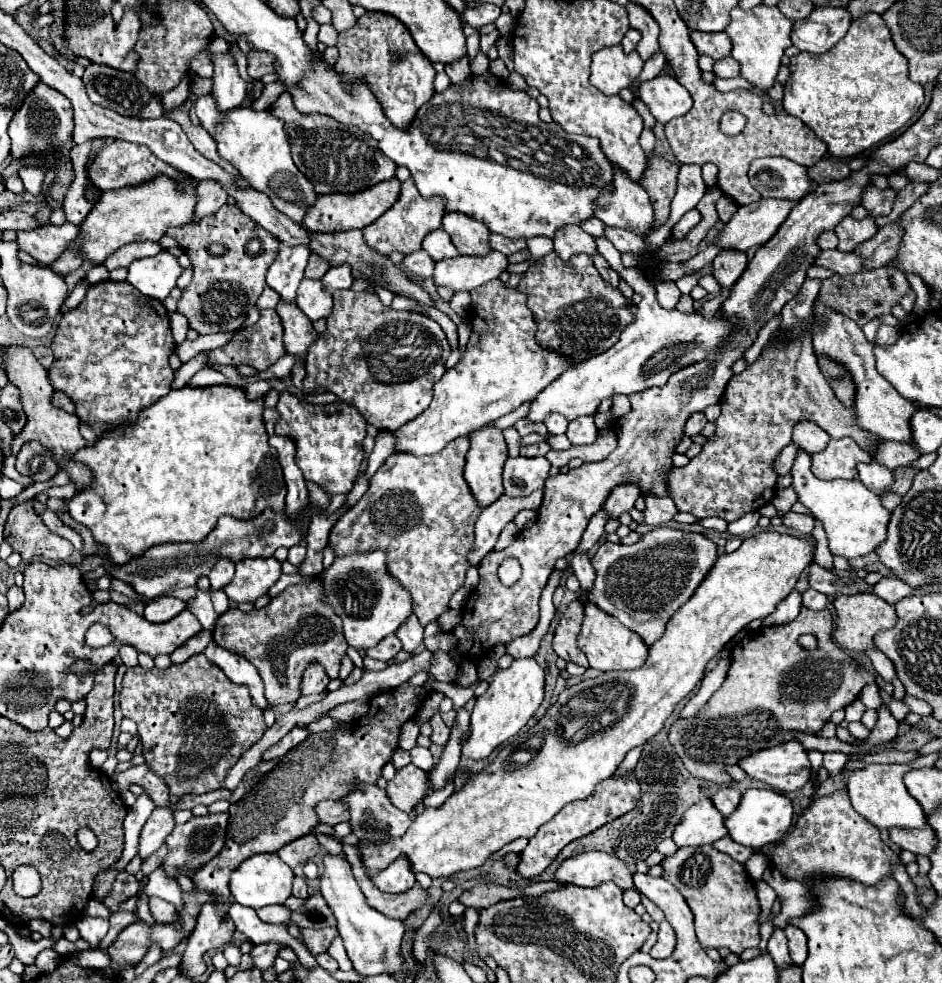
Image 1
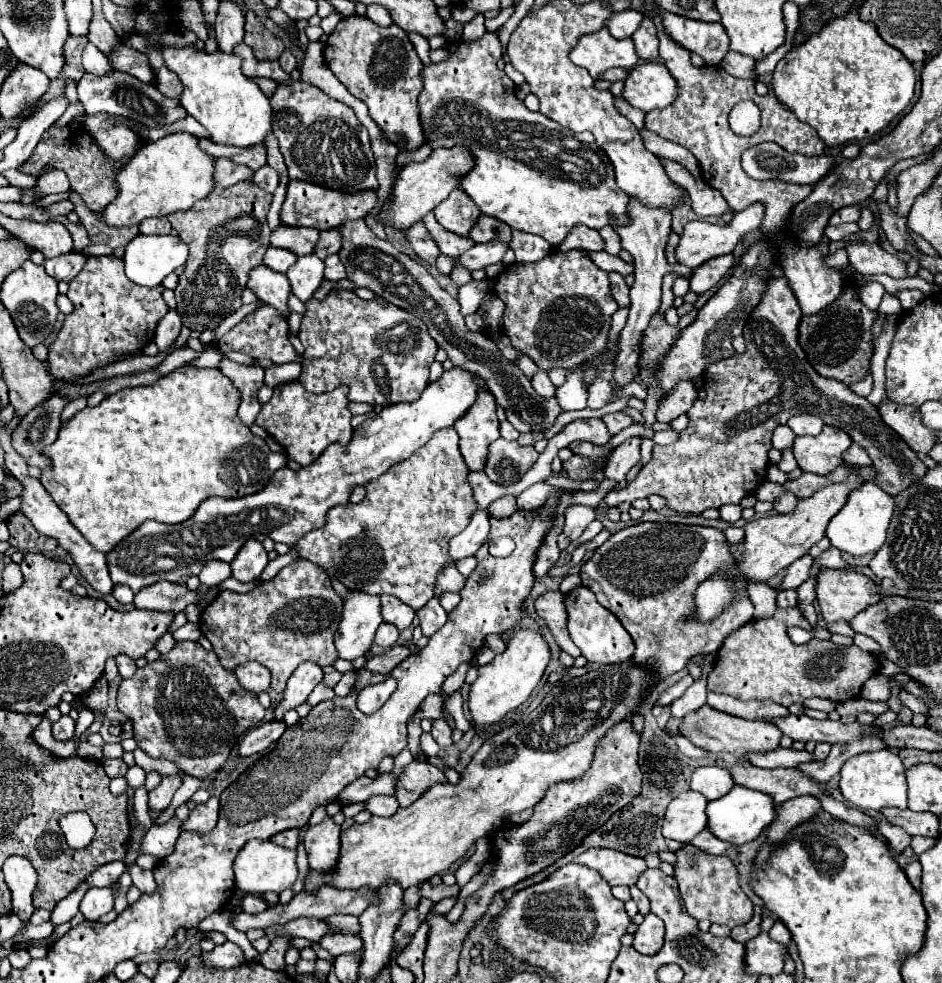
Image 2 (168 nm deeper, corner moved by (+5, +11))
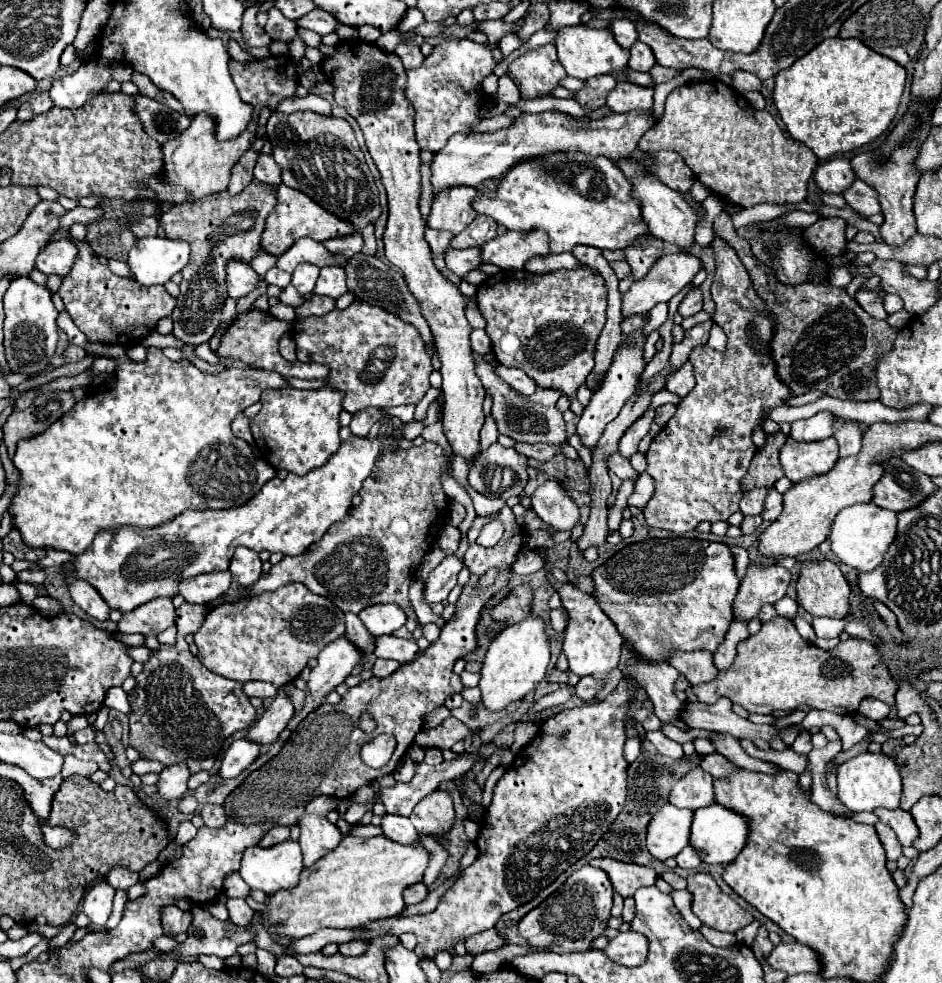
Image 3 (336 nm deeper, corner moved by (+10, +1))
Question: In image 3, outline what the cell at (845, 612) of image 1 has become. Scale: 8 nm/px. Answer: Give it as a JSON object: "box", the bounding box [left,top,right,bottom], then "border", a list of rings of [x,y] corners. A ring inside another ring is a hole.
{"box":[796,562,852,618],"border":[[[802,562],[796,600],[810,616],[844,618],[850,610],[850,594],[852,590],[834,562]]]}

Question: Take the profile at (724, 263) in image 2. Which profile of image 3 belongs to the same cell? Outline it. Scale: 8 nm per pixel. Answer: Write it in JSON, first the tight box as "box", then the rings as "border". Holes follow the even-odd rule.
{"box":[678,288,702,318],"border":[[[692,288],[692,290],[688,292],[688,296],[680,302],[678,314],[686,318],[686,316],[698,314],[700,310],[702,310],[702,292],[700,292],[700,288]]]}

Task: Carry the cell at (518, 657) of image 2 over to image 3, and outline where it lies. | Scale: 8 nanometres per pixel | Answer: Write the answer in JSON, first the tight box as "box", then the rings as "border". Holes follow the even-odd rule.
{"box":[478,614,550,712],"border":[[[530,614],[522,622],[506,626],[492,640],[480,670],[478,684],[478,688],[482,690],[482,702],[490,712],[500,712],[510,702],[524,698],[544,678],[546,666],[550,662],[550,640],[544,630],[544,620],[536,614]]]}

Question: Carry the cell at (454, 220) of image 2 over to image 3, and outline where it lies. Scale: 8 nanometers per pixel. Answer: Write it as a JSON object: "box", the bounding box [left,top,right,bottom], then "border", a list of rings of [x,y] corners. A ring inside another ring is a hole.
{"box":[428,186,476,234],"border":[[[452,186],[452,190],[442,190],[432,200],[428,226],[452,234],[462,232],[476,218],[472,198],[476,198],[476,188],[470,186]]]}

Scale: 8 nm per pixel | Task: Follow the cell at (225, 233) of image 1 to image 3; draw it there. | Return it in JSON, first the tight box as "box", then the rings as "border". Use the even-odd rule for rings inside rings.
{"box":[160,184,276,344],"border":[[[248,184],[240,194],[230,196],[226,190],[220,194],[212,194],[212,198],[200,198],[200,202],[186,202],[180,206],[170,206],[166,214],[160,214],[160,224],[166,228],[168,238],[180,238],[186,240],[192,248],[190,262],[182,270],[182,284],[180,284],[180,296],[176,298],[178,304],[174,308],[172,320],[174,320],[174,336],[182,340],[184,344],[202,344],[212,338],[216,332],[216,326],[220,322],[222,306],[228,298],[226,292],[226,262],[228,260],[240,260],[250,262],[260,252],[260,236],[264,230],[266,216],[276,206],[276,190],[268,188],[266,184]]]}

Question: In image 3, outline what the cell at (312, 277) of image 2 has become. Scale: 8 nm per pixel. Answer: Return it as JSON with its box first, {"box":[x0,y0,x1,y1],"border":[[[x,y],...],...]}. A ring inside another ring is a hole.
{"box":[292,262,320,294],"border":[[[302,262],[300,266],[296,266],[296,270],[292,274],[292,284],[296,286],[296,290],[300,294],[310,294],[314,290],[314,286],[316,286],[318,274],[320,274],[320,268],[318,266],[312,266],[308,262]]]}

